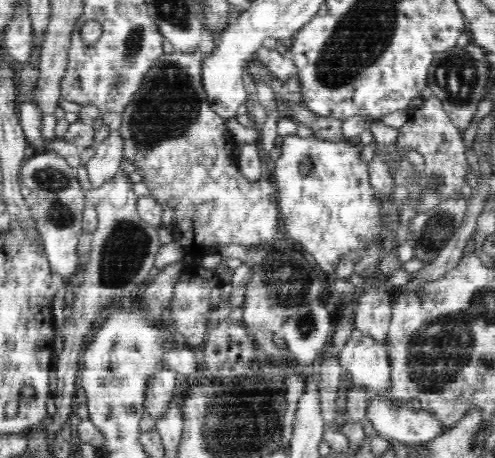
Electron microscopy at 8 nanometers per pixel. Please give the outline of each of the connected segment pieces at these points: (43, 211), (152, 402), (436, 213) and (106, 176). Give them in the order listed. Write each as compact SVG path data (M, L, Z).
M31 151L22 163L19 176L21 186L30 189L25 199L37 223L50 269L64 280L74 276L79 268L77 246L83 233L83 212L88 207L76 171L76 167L69 166L57 152Z
M163 369L162 372L154 374L148 381L144 407L146 414L155 421L166 414L168 404L173 401L176 377L176 373Z
M458 193L451 199L439 202L436 208L412 218L408 226L416 241L412 260L420 260L424 266L434 262L440 250L448 245L456 229L462 225L467 206L464 196Z
M112 131L100 144L94 144L95 153L85 164L92 188L100 188L118 171L124 160L124 139L119 131Z

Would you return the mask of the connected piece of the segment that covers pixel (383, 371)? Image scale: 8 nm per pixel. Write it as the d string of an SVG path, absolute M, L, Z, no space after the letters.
M354 328L341 348L339 364L348 372L353 386L368 389L372 396L380 396L390 386L392 372L385 345Z

